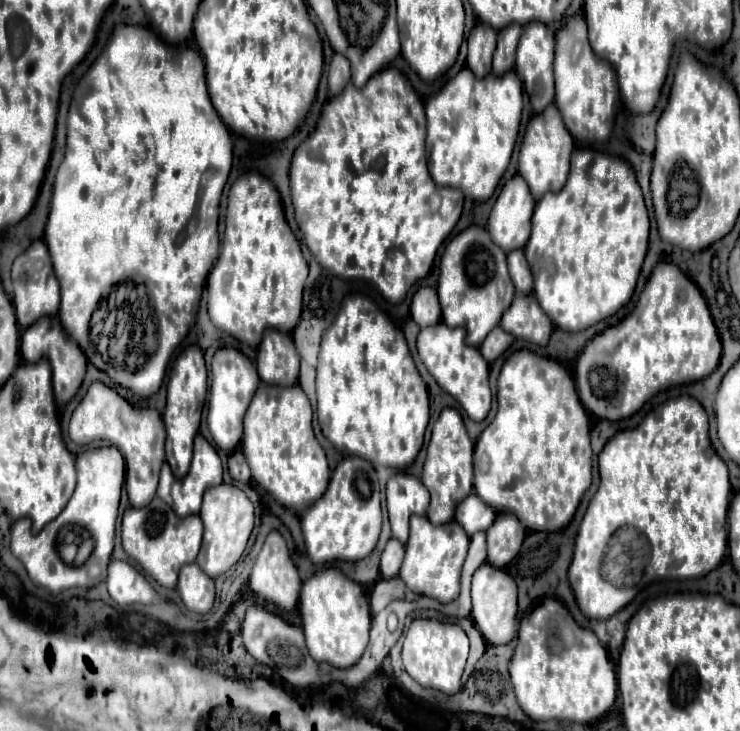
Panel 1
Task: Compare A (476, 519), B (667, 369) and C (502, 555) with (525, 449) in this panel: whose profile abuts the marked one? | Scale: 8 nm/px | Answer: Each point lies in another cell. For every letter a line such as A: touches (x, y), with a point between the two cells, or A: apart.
A: touches (485, 501)
B: touches (577, 391)
C: touches (516, 517)

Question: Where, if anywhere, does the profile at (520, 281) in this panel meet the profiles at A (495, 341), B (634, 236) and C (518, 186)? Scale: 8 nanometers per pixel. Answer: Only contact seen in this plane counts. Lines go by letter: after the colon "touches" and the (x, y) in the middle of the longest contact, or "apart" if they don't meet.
A: apart
B: touches (530, 269)
C: touches (514, 249)

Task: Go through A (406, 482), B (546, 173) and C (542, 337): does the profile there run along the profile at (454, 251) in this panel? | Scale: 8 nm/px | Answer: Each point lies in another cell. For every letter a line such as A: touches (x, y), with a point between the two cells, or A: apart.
A: apart
B: apart
C: touches (506, 308)

